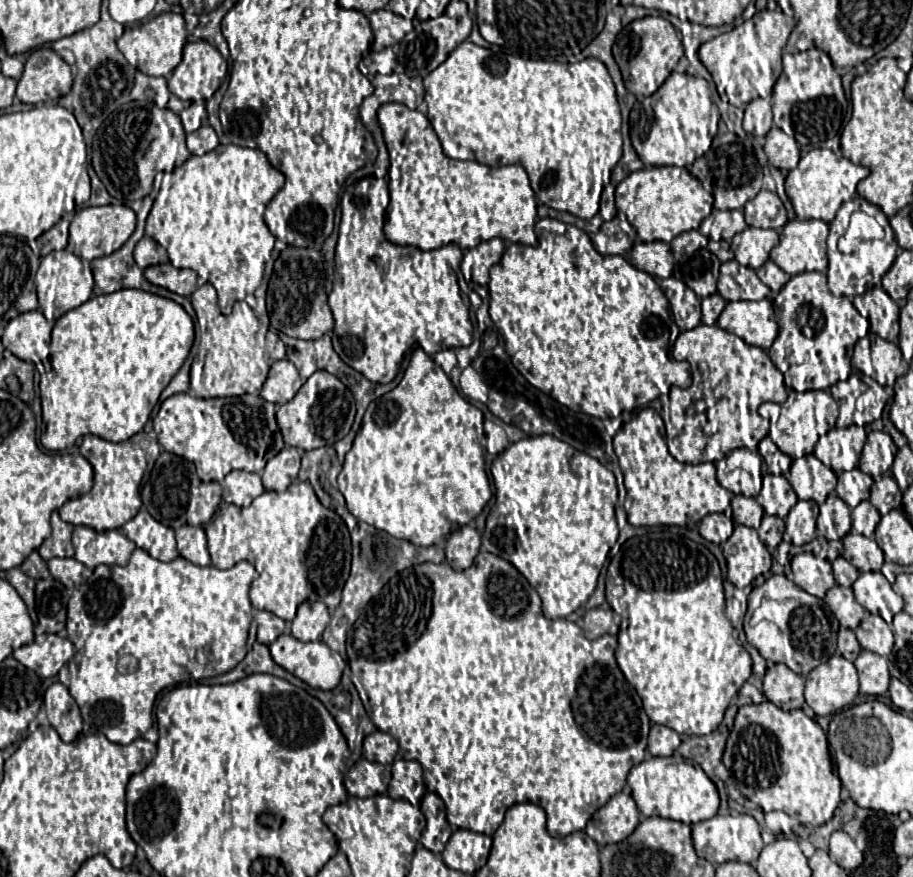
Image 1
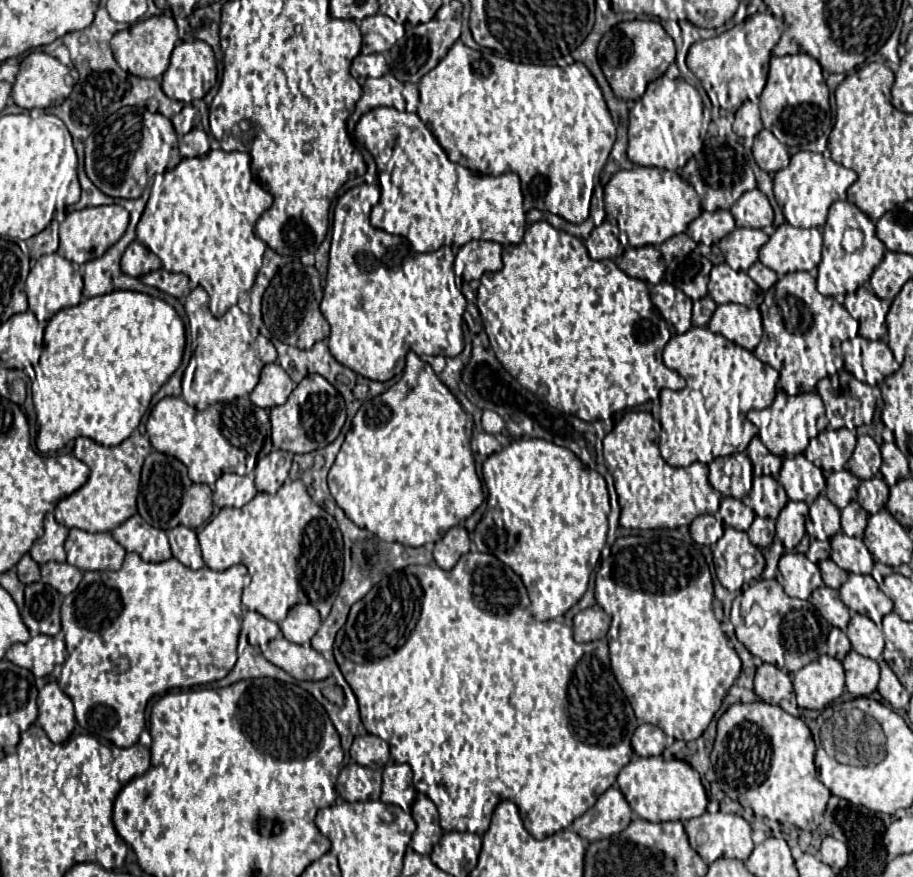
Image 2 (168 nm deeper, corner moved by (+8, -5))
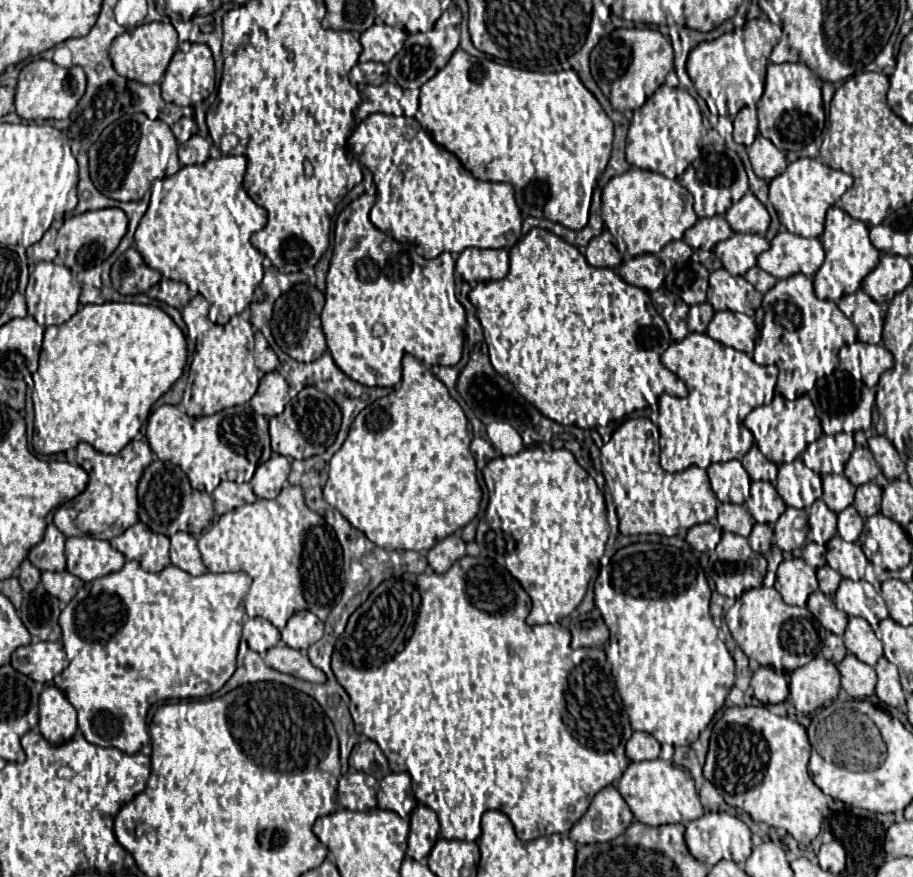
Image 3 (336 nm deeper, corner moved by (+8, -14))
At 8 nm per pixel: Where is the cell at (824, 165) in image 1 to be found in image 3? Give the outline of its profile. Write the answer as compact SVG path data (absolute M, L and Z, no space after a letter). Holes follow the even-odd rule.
M798 158L770 182L770 202L786 229L806 238L818 238L824 232L826 210L836 204L850 188L852 176L842 170L832 170L816 158Z

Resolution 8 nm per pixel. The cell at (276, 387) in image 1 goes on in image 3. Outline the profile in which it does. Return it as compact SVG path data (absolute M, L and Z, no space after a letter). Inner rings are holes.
M268 372L260 378L258 392L250 400L250 406L254 408L254 412L266 418L282 414L282 410L291 400L288 393L289 385L284 376L280 376L278 372Z

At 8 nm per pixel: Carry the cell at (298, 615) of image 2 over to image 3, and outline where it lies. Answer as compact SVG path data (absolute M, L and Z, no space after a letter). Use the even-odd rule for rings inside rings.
M296 612L282 630L282 640L296 650L306 650L318 642L324 634L324 622L318 620L312 612Z

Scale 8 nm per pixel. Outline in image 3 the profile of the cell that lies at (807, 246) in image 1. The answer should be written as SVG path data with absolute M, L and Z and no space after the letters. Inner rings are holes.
M780 230L770 248L758 256L758 266L776 278L790 278L798 272L814 276L822 262L824 248L818 238L804 238L788 230Z

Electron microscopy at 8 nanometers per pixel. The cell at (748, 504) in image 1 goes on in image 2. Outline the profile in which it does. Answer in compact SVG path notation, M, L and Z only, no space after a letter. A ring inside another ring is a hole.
M724 497L720 501L720 517L724 519L724 525L730 525L738 531L748 531L756 515L744 501Z

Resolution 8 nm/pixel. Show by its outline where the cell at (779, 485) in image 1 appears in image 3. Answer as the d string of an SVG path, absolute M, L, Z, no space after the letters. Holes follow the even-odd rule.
M752 481L750 497L745 505L756 522L764 522L770 526L786 510L784 500L778 496L776 488L768 481Z

